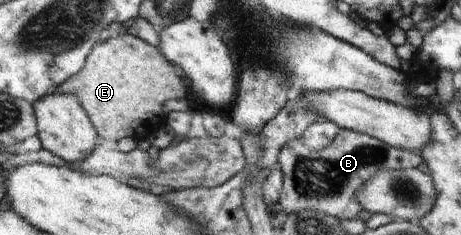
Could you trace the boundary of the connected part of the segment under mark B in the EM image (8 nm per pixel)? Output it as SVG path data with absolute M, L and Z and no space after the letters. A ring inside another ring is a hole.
M340 129L333 142L321 150L310 149L301 138L293 139L281 147L278 154L278 163L282 172L282 187L277 208L272 214L283 216L291 215L292 212L315 211L322 212L335 218L343 215L347 218L359 218L358 214L363 209L354 196L363 183L373 179L377 171L381 169L408 169L419 166L424 161L419 151L410 151L404 148L389 146L378 138L349 129Z

